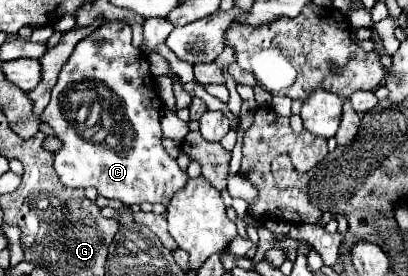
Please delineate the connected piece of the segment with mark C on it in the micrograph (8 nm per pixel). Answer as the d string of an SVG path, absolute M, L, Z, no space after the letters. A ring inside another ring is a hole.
M107 21L101 27L97 27L91 35L87 35L87 39L81 39L75 45L75 51L71 53L71 59L67 59L67 63L63 65L63 71L59 71L59 79L57 85L51 91L51 101L45 107L41 121L49 123L49 127L55 132L55 137L61 141L61 149L55 151L53 157L53 167L55 173L59 175L59 181L65 187L95 187L99 191L99 195L107 197L107 199L117 199L125 205L135 205L135 203L167 203L177 191L179 187L183 187L187 183L187 173L179 169L177 161L171 159L165 151L165 147L161 145L161 127L159 127L159 119L161 119L161 111L163 109L163 101L159 99L153 83L151 83L151 71L149 71L149 63L147 57L133 47L131 43L131 25L125 21ZM107 95L111 95L111 101L115 105L119 105L119 115L121 115L121 123L123 123L123 131L101 131L95 137L85 137L85 121L89 115L89 101L95 97L105 99Z

